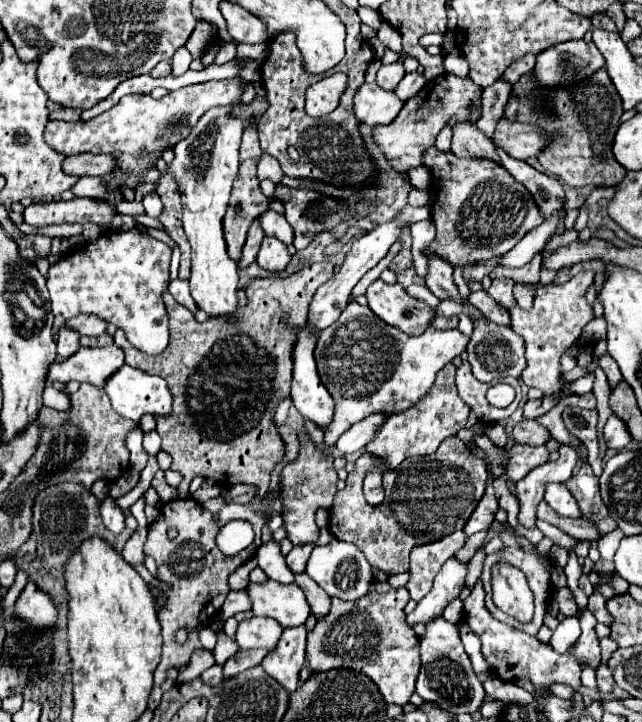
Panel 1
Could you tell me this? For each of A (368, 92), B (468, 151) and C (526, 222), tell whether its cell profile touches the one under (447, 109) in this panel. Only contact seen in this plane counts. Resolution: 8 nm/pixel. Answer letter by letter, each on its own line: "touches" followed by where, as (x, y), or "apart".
A: touches (393, 120)
B: touches (463, 120)
C: touches (424, 152)

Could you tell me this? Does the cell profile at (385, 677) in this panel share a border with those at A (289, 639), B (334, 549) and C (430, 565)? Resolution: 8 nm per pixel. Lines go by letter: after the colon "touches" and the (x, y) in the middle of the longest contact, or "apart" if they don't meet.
A: touches (305, 648)
B: touches (354, 599)
C: touches (408, 592)

